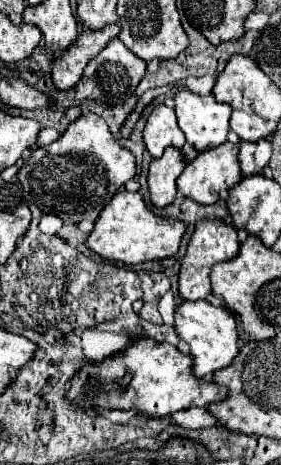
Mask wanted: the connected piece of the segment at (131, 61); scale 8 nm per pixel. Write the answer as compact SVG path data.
M113 38L107 48L87 64L83 78L79 80L79 84L75 86L75 98L77 100L103 100L107 106L117 106L123 104L129 96L135 94L135 88L139 84L139 80L145 76L147 70L147 62L137 58L127 46L123 46L123 42L119 38Z

